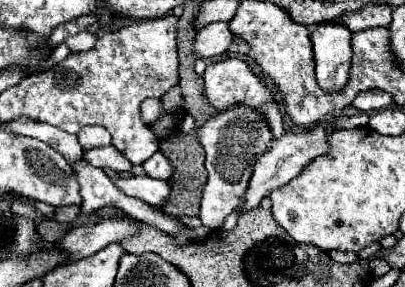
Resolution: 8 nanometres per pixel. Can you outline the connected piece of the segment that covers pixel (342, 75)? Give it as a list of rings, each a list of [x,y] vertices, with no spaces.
[[[324,22],[312,32],[310,36],[316,60],[316,80],[324,92],[340,92],[350,82],[350,68],[352,68],[352,32],[340,22]]]

